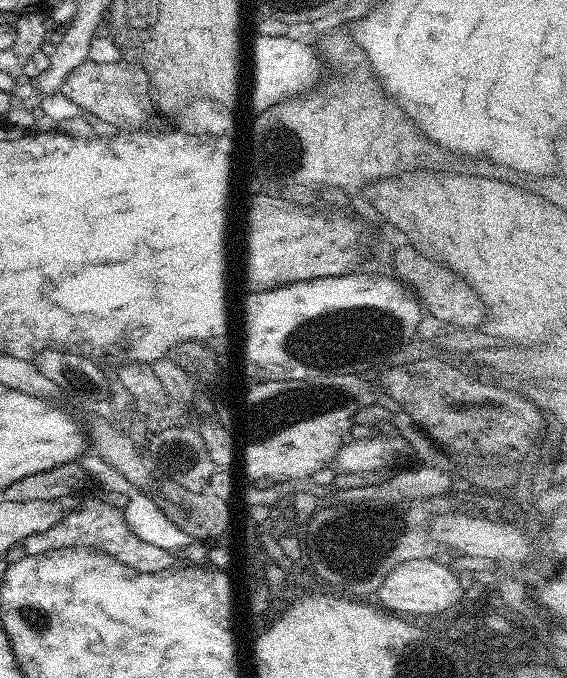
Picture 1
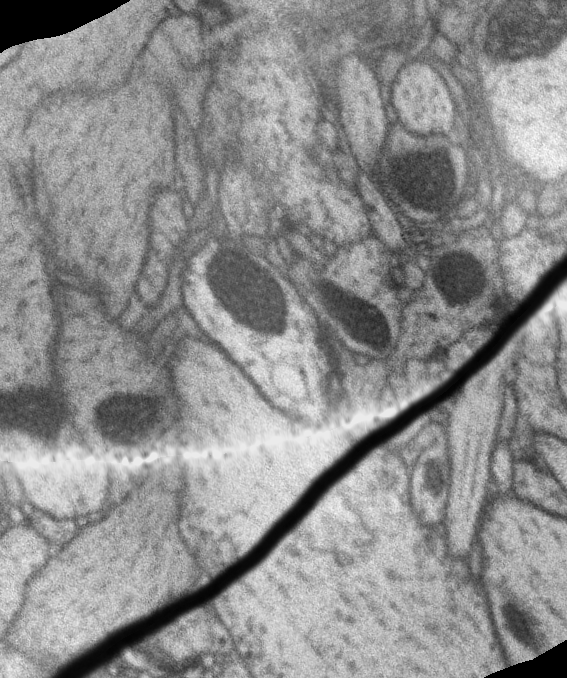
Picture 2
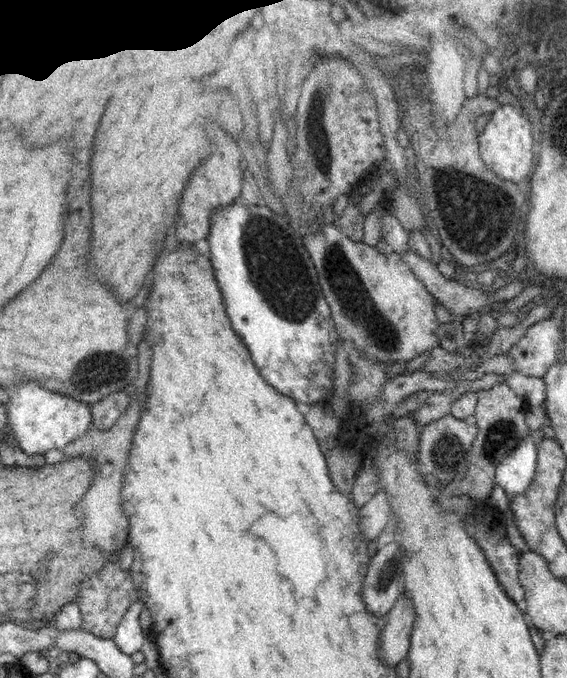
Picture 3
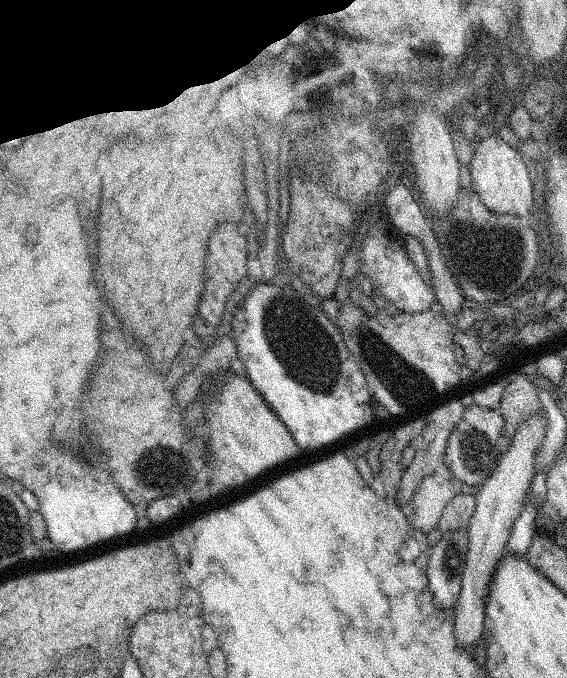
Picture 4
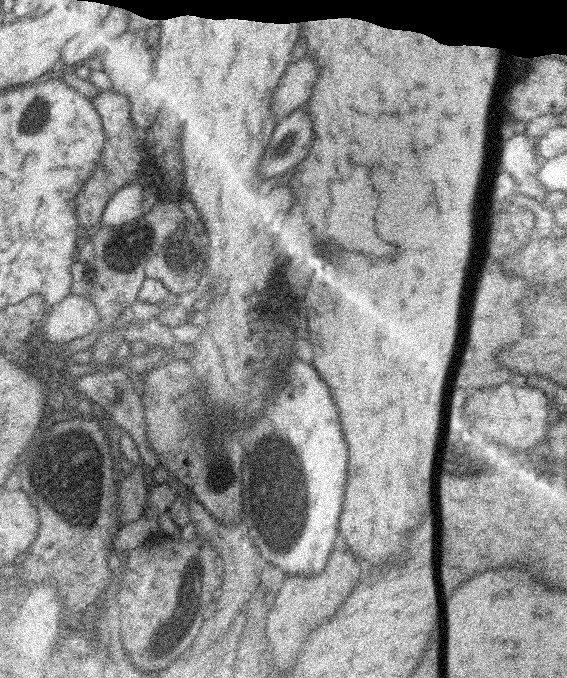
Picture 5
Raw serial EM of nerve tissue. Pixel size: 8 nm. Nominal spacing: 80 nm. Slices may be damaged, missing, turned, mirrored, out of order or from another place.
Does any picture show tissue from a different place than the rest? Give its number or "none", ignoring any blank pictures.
none

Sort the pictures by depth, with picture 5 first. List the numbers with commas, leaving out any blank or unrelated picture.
5, 3, 1, 4, 2

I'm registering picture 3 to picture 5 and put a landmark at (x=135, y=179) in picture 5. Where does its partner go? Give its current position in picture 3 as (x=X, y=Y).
(x=519, y=506)

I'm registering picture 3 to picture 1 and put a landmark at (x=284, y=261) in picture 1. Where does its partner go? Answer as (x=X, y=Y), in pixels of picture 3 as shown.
(x=217, y=340)

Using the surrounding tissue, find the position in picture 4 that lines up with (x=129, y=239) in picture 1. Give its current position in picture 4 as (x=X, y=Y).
(x=300, y=583)

